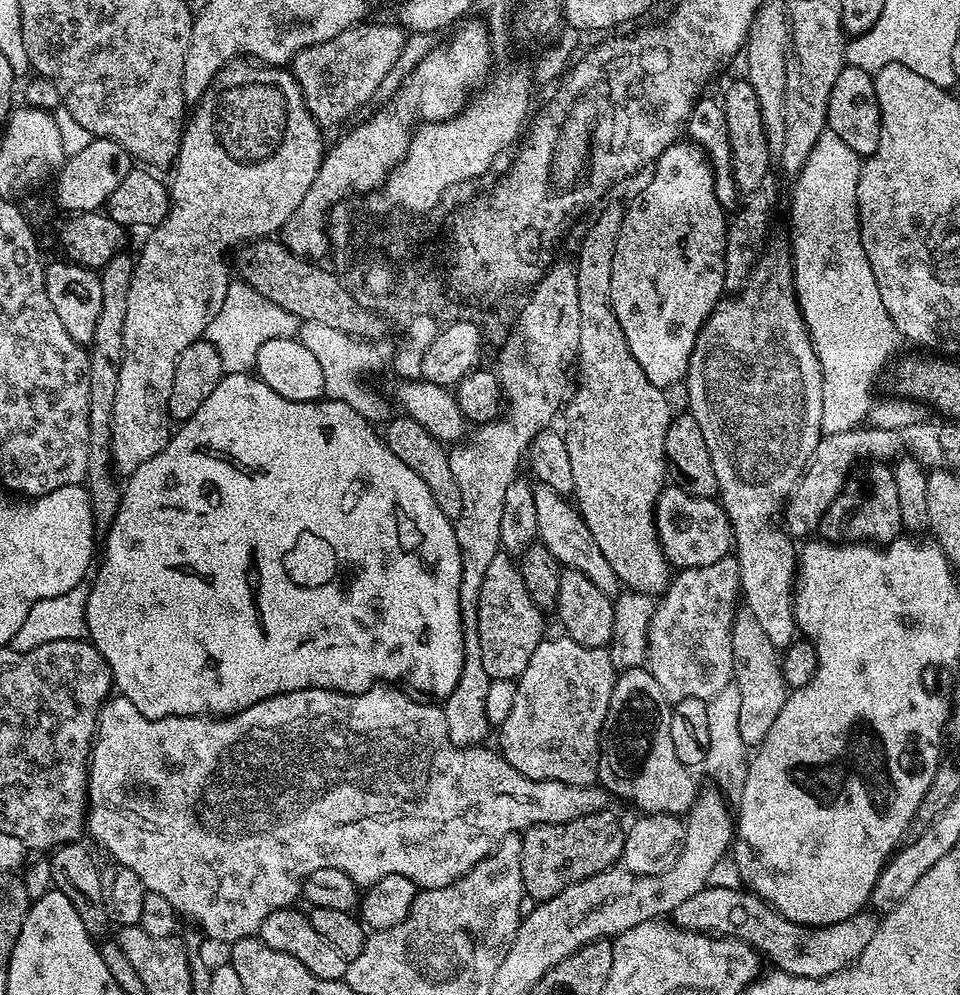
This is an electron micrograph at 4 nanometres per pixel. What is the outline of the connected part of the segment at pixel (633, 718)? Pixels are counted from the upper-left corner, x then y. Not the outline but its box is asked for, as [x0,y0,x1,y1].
[596,667,698,817]

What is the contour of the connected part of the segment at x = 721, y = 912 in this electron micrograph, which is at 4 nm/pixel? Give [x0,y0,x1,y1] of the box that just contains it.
[671,886,877,977]

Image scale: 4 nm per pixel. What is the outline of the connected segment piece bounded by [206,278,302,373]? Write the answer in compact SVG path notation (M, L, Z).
M236 278L229 283L218 314L214 314L208 324L206 339L218 352L225 373L251 373L256 366L258 350L271 339L295 337L300 331L301 323L294 314L270 302L270 298L262 298L262 294L258 294L258 290L250 287L245 280Z

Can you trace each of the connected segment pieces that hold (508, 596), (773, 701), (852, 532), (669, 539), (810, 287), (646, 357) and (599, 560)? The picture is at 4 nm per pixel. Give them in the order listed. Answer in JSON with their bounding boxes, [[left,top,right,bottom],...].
[[478,550,546,681],[730,614,790,746],[822,466,904,546],[656,485,732,569],[790,130,898,433],[610,142,728,390],[534,483,622,598]]

